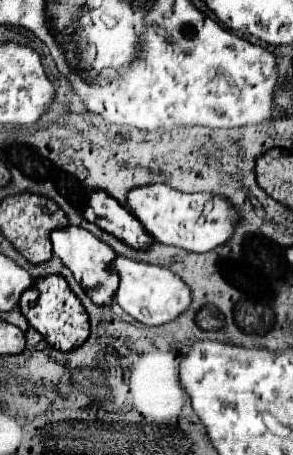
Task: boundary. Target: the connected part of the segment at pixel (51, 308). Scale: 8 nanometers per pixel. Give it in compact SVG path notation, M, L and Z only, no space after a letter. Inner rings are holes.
M49 275L49 277L37 279L33 283L31 291L27 291L27 295L23 295L19 309L25 315L27 323L35 331L39 331L51 347L55 347L59 351L77 349L89 337L89 317L87 317L81 301L75 297L75 293L69 289L67 281L61 275Z

